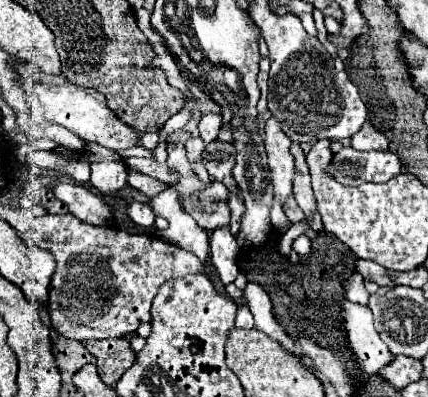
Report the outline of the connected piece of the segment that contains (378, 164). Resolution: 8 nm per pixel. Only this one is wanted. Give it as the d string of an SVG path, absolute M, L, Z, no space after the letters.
M343 147L335 153L329 165L329 175L333 175L343 185L361 185L365 181L389 181L401 173L401 159L393 151L357 151L353 147Z

